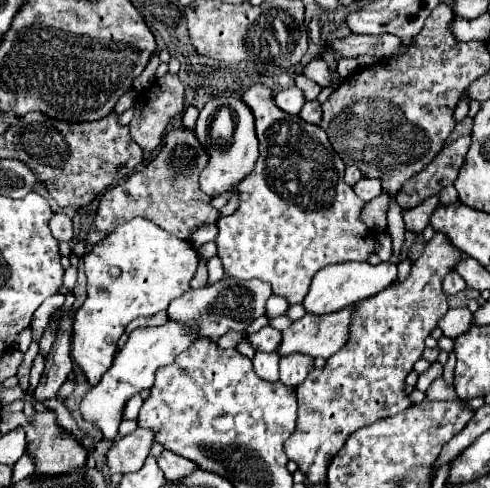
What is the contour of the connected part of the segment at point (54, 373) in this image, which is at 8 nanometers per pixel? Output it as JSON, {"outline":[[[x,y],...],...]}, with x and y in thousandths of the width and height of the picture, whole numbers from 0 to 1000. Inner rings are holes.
{"outline":[[[131,643],[127,660],[122,660],[118,689],[114,689],[110,709],[106,709],[106,721],[94,734],[94,754],[90,754],[86,779],[82,779],[78,795],[69,799],[69,820],[73,824],[114,816],[118,795],[131,787],[131,779],[147,762],[143,684],[147,684],[147,652],[143,652],[143,643]]]}

